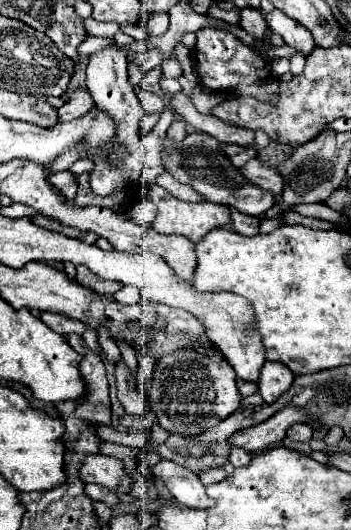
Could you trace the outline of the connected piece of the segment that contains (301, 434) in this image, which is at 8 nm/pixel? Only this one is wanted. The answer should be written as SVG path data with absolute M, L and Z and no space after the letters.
M295 423L293 427L287 429L287 439L291 439L291 441L309 441L309 439L313 439L313 429L305 423Z

